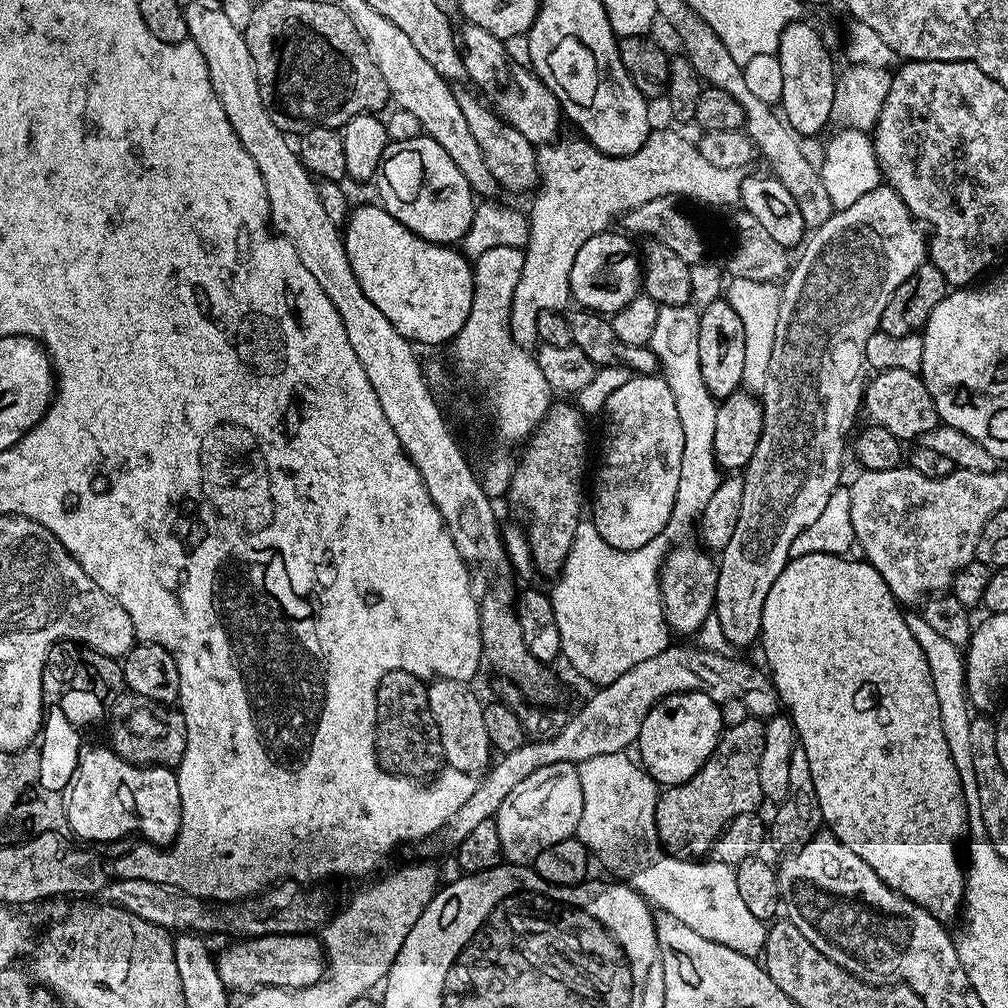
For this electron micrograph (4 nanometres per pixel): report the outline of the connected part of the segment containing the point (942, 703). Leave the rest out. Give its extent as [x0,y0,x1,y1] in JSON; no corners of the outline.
[906,614,984,834]

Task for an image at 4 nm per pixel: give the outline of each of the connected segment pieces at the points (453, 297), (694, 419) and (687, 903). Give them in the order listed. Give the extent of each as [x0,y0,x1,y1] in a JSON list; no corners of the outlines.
[[342,204,474,345],[648,303,722,532],[576,752,769,957]]

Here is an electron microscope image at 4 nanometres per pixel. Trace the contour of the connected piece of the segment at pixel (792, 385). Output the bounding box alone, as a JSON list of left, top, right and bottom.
[714,186,928,648]

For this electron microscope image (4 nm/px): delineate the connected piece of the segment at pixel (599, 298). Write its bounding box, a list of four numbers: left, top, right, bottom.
[570,230,642,314]

